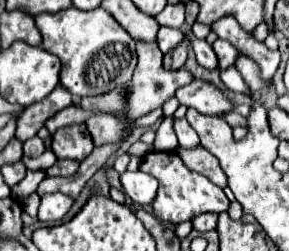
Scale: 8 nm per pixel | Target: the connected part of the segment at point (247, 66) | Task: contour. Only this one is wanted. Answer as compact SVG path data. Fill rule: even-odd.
M241 55L240 57L238 57L235 68L238 69L245 83L248 85L251 91L251 95L255 91L264 89L264 83L265 83L265 88L269 87L272 84L271 80L264 81L260 77L260 69L257 66L257 64L254 61L252 61L250 58L244 55ZM258 74L260 78L257 78L259 80L256 80L256 77L258 76Z

